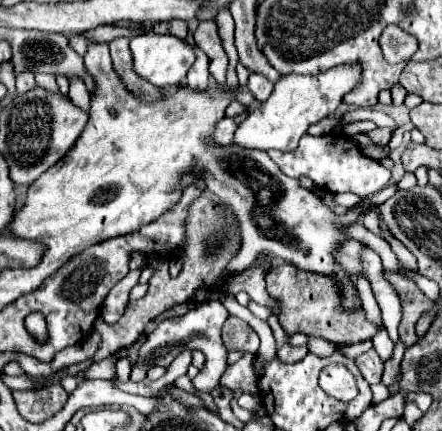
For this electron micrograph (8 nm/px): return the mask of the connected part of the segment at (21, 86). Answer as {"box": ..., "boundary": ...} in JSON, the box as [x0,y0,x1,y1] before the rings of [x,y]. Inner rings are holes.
{"box":[16,72,36,94],"boundary":[[[20,72],[20,74],[16,74],[16,90],[18,90],[18,94],[24,94],[24,92],[32,90],[34,86],[36,86],[34,74],[30,74],[30,72]]]}

